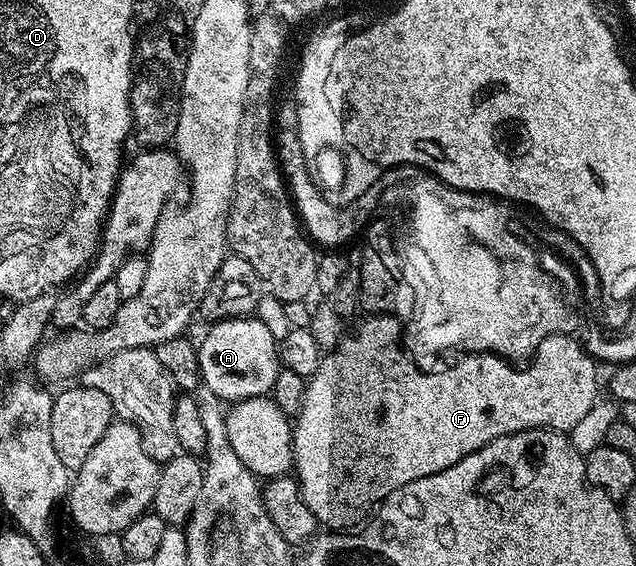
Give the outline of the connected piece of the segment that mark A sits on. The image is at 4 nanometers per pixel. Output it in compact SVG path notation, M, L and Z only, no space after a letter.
M238 317L235 319L219 319L212 324L213 327L205 336L202 337L201 343L197 347L197 360L201 370L201 383L215 397L219 397L226 404L232 405L260 395L269 395L275 385L275 377L279 377L282 363L279 354L279 342L271 335L263 321L256 317Z

